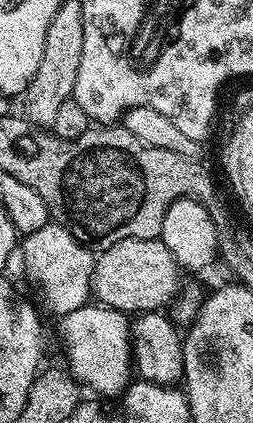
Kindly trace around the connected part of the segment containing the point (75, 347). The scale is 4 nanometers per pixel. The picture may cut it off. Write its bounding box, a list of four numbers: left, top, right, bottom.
[60,303,134,397]

